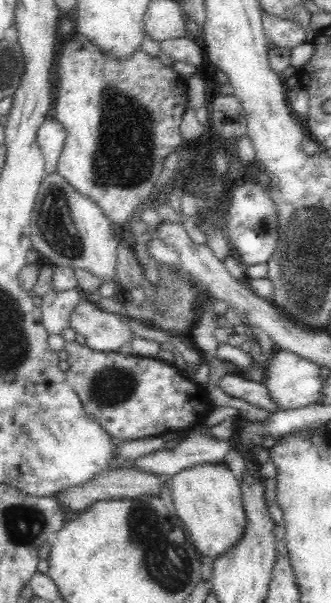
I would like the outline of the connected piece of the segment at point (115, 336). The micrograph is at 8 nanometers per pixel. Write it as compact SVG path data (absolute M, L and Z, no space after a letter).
M81 292L77 306L70 312L69 327L85 337L85 345L99 352L118 352L134 334L120 316L108 313Z

